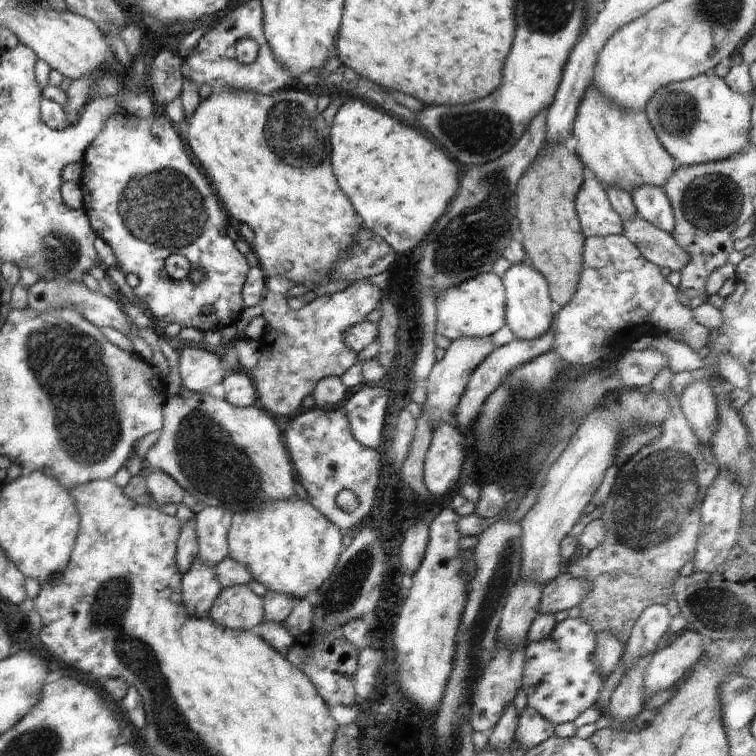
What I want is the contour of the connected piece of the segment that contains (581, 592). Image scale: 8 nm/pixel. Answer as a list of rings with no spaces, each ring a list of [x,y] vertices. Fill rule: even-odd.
[[[569,572],[559,574],[556,580],[544,585],[538,613],[556,614],[580,604],[590,592],[590,584],[574,578]]]

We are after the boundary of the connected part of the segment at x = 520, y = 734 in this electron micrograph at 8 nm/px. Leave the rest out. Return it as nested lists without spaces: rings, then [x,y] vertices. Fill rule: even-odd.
[[[526,706],[519,714],[515,730],[516,740],[524,750],[530,750],[554,735],[554,727],[544,716]]]

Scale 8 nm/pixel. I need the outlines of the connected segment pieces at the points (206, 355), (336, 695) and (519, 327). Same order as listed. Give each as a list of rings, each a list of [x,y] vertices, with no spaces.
[[[197,347],[184,348],[179,354],[181,384],[194,393],[204,393],[219,384],[230,372],[224,368],[222,358]]]
[[[338,626],[330,632],[320,632],[316,628],[294,637],[292,646],[287,651],[290,664],[300,668],[316,687],[320,696],[328,706],[353,706],[356,700],[354,690],[354,674],[358,668],[358,655],[352,644],[344,638],[342,627]]]
[[[531,263],[511,264],[502,276],[505,288],[505,325],[516,339],[534,340],[544,336],[554,317],[554,302],[550,298],[548,282]]]

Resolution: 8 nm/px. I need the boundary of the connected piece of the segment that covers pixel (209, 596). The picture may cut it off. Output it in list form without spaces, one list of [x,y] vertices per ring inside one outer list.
[[[200,558],[182,575],[181,602],[194,616],[209,616],[214,600],[222,592],[222,586],[214,566],[204,564]]]

